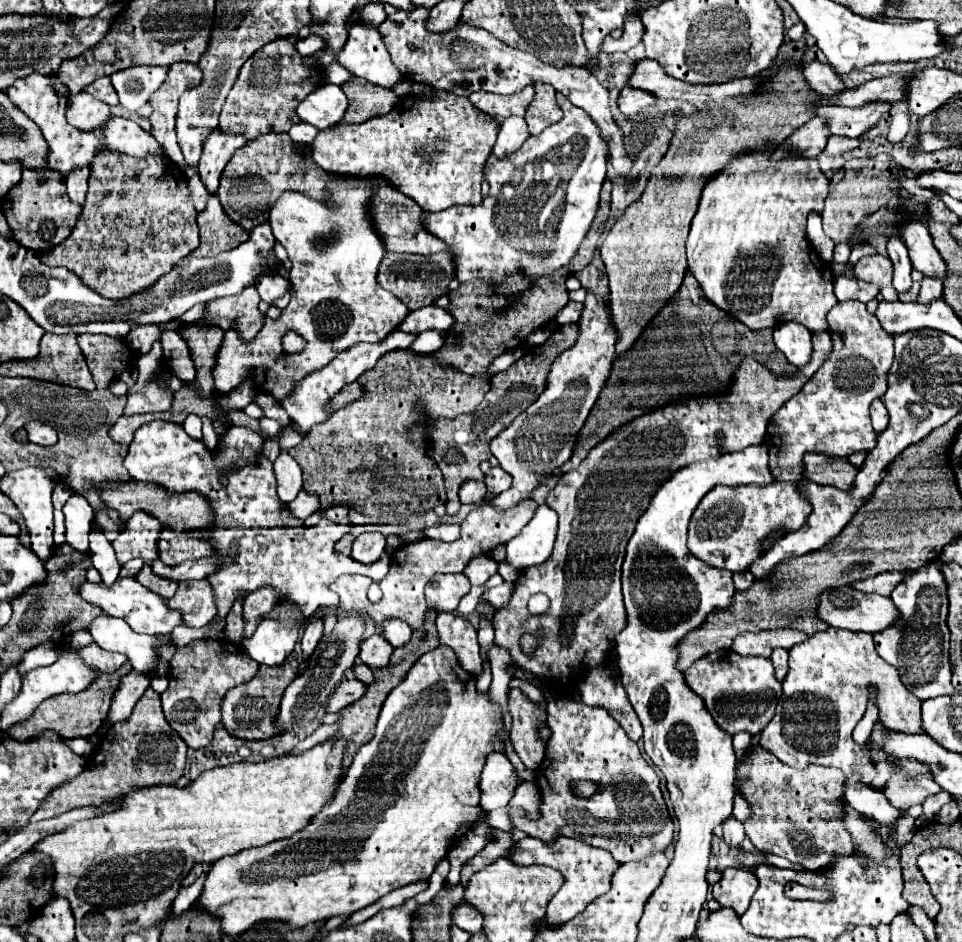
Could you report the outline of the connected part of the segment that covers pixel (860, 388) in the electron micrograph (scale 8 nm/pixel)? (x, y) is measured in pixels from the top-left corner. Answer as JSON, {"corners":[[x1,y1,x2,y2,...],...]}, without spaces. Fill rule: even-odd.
{"corners":[[848,300,848,302,838,302,830,314,828,314,828,324,830,324,830,334,832,334,832,342,834,342,834,350,830,354,830,358,820,366,820,370,802,386,802,390,792,396,774,416,772,420,768,422,768,434,766,434,766,440,764,444,768,446,768,452,770,452,770,468,772,468,772,474,778,474,778,480,802,480,802,454,804,452,824,452,824,454,830,454,830,456,850,456,852,452,858,452,858,450,872,450,876,446,876,432,870,424,870,402,876,400,876,398,882,398,884,392,886,392,886,376,888,376,888,370,890,370,890,364,894,360,894,338,890,334,886,334,878,322,878,318,874,314,870,314,866,310,866,304,862,302,856,302,856,300]]}

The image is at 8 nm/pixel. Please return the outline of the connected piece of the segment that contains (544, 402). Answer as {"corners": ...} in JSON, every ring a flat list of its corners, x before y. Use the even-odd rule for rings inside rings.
{"corners":[[588,292,588,298,584,302,584,314,578,322,578,328,580,334,576,344,554,360,546,380,546,390,540,394,540,398,522,414,518,414,514,422,490,442,490,452,512,476,512,486,500,496,490,498,486,502,488,506,494,506,498,510,518,506,518,502,530,498,530,494,538,486,546,484,546,480,566,460,570,460,578,434,600,394,600,388,610,374,614,362,614,344,618,338,610,312,592,292]]}

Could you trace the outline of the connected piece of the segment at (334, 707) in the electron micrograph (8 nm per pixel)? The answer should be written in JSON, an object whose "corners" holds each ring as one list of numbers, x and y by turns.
{"corners":[[356,678,342,680,340,686,334,690,332,698,328,700,326,712,338,712,338,710,342,710,344,706,348,706,348,704,356,702,358,698,362,698,364,692,366,692,366,684,364,682,358,682]]}

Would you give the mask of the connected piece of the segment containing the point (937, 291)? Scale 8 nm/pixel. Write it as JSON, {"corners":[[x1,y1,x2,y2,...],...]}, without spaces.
{"corners":[[922,278,920,284,922,284,920,296,918,296,918,302,920,302,920,304,934,302,934,300,942,298,942,282,938,282,938,280,930,280,930,278]]}

